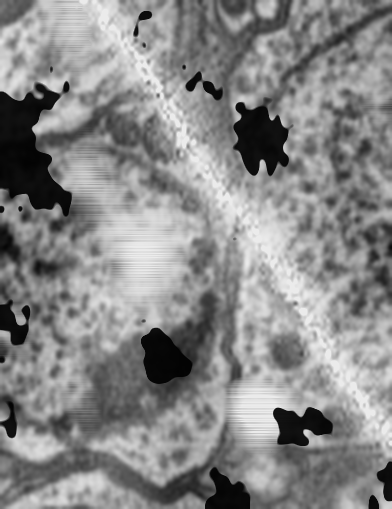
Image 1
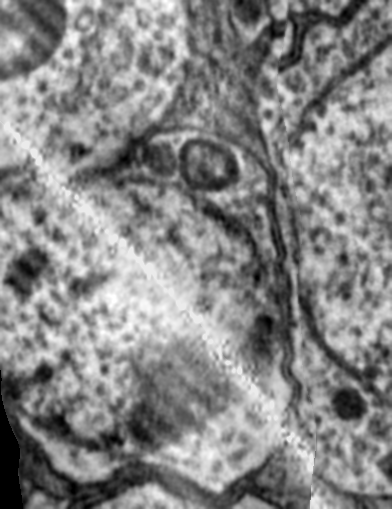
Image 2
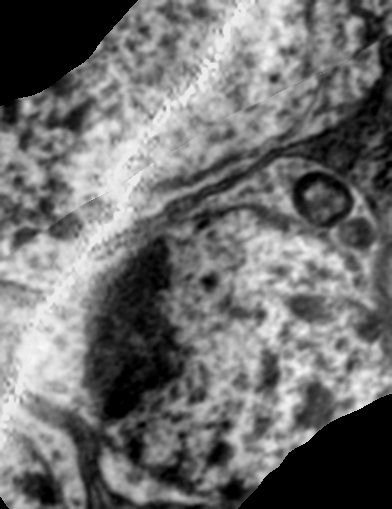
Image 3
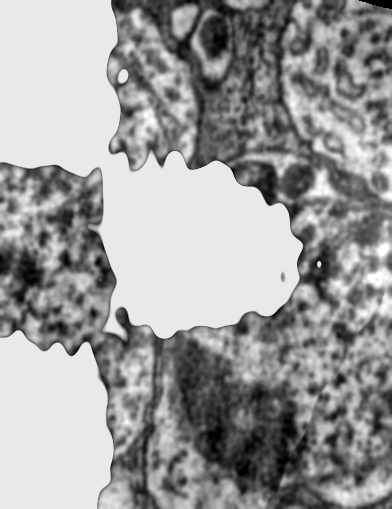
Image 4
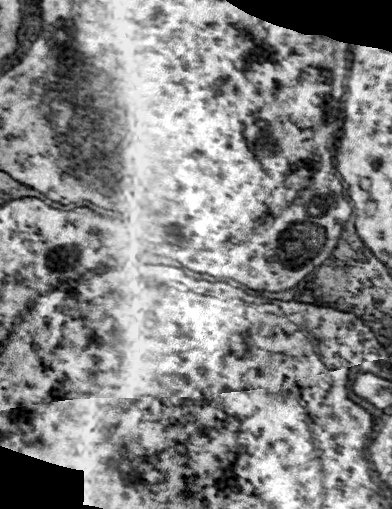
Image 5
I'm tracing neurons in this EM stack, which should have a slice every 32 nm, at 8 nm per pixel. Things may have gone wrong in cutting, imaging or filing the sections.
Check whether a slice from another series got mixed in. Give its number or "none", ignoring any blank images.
none

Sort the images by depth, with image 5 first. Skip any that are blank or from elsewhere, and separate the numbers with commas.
5, 1, 2, 3, 4

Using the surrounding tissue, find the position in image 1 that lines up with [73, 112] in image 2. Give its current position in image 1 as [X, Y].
[41, 72]

